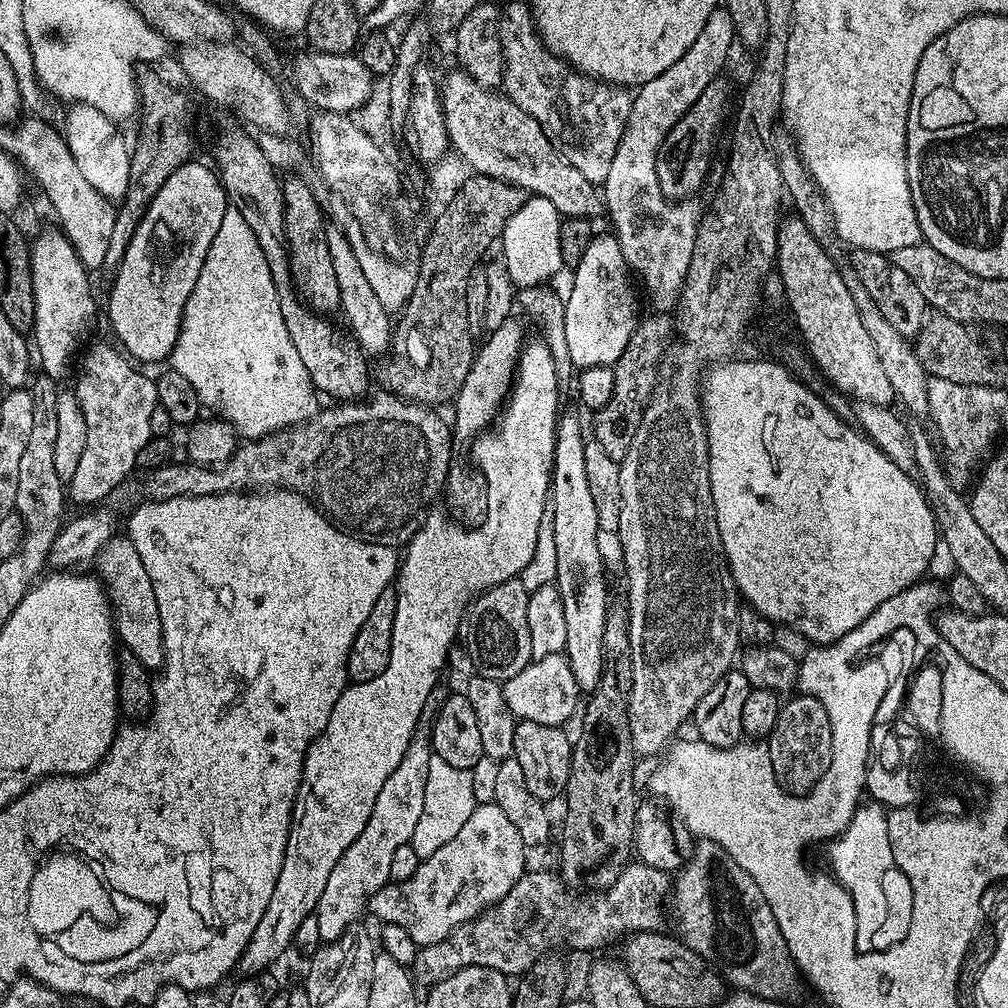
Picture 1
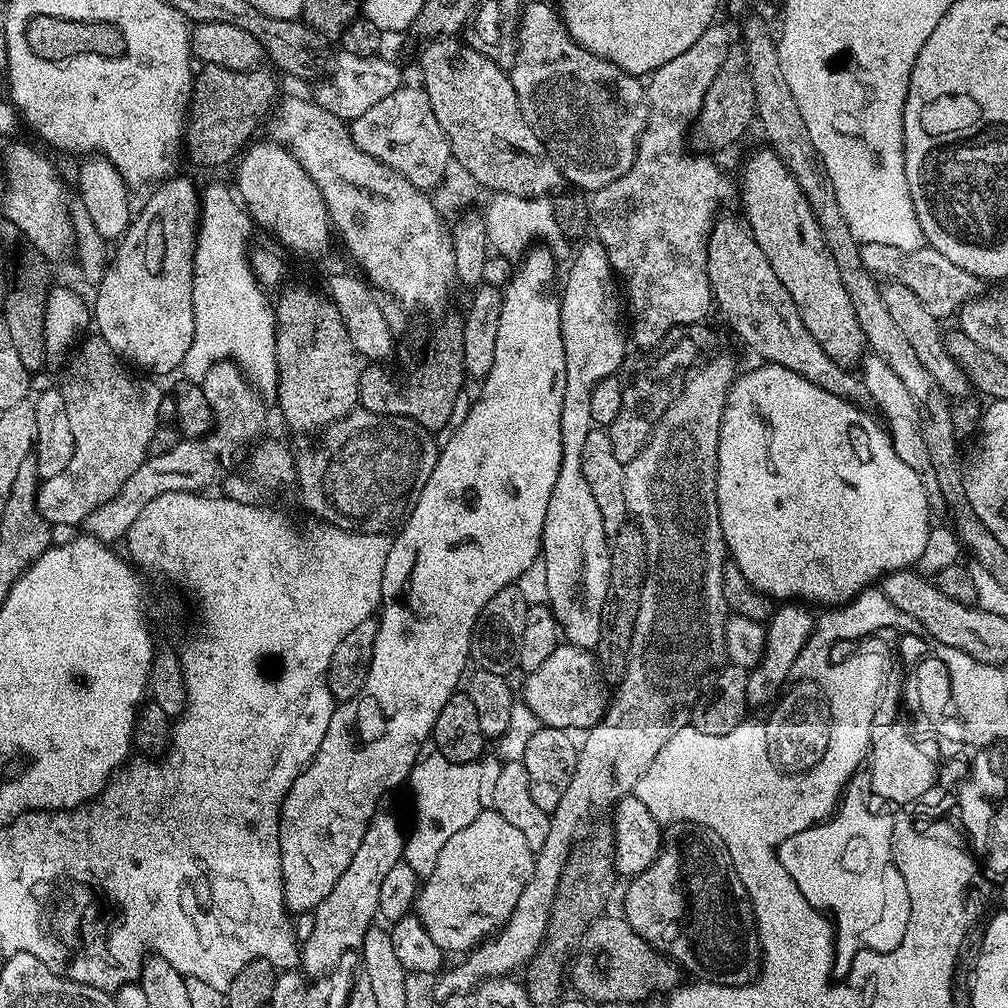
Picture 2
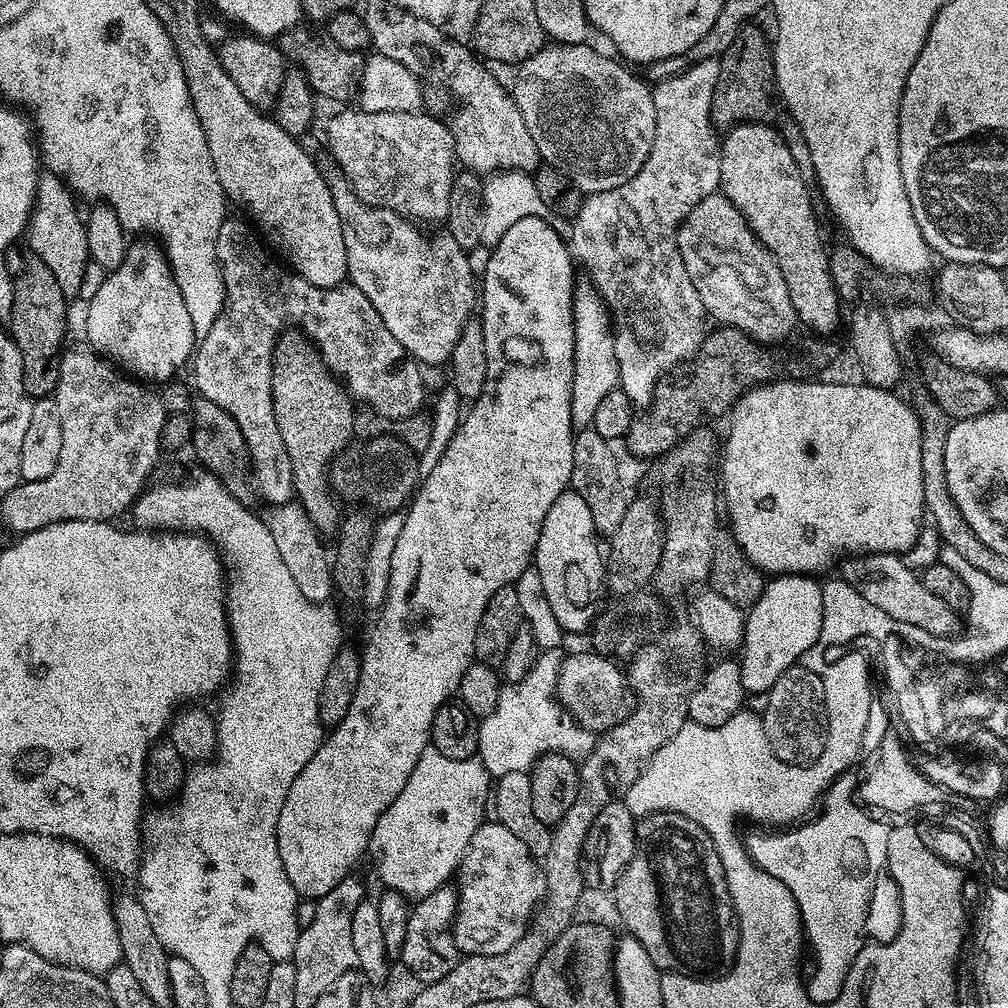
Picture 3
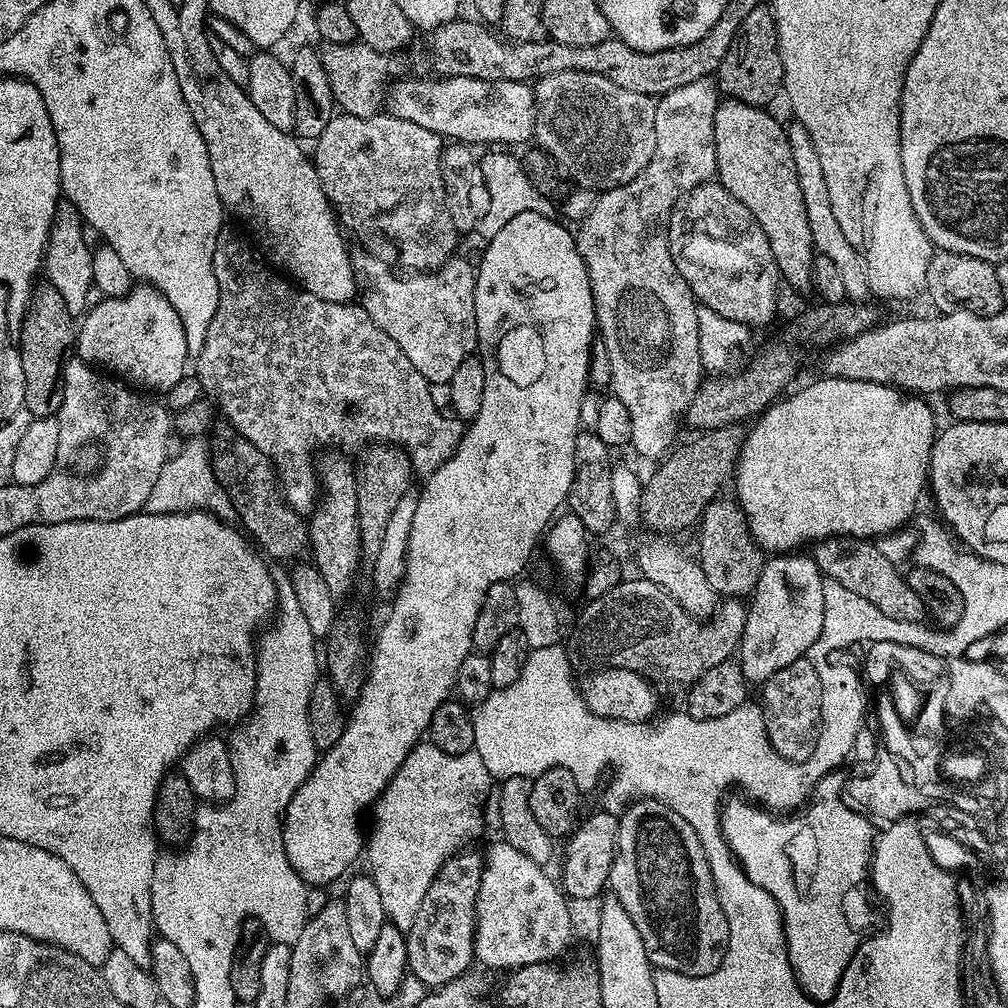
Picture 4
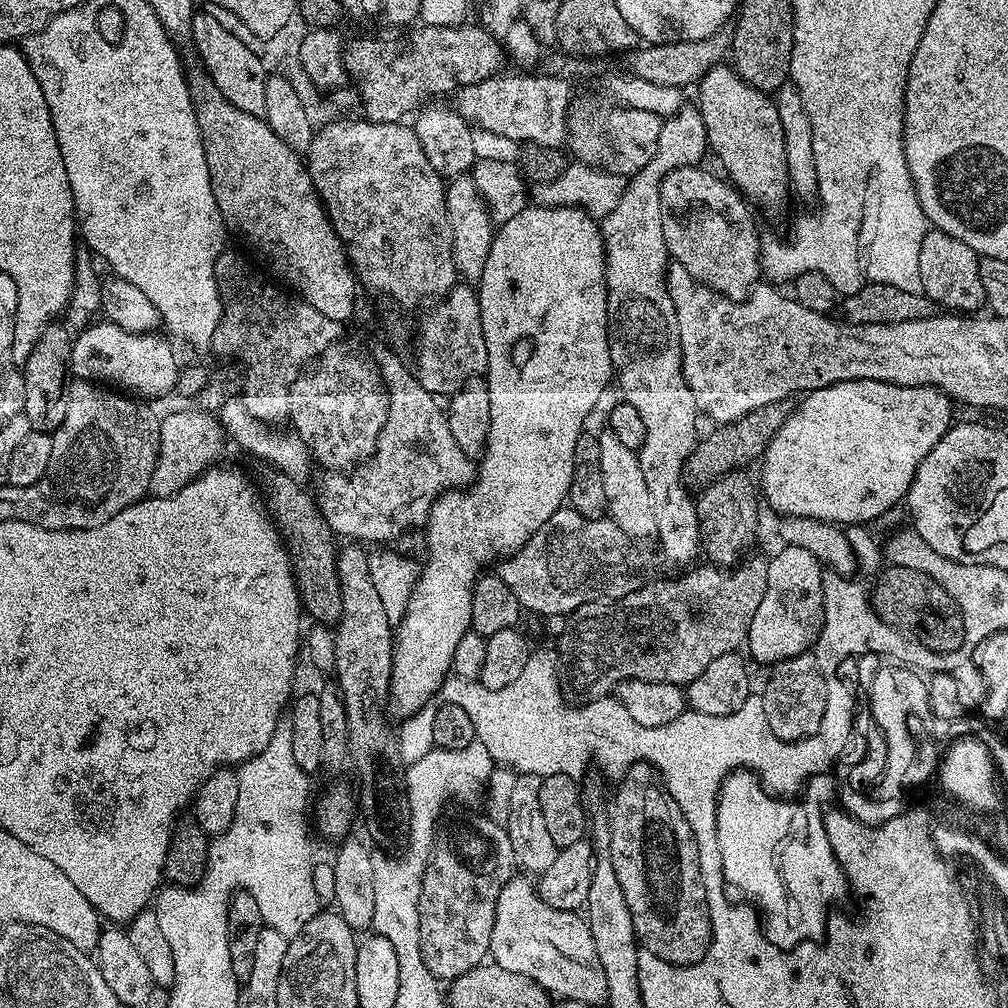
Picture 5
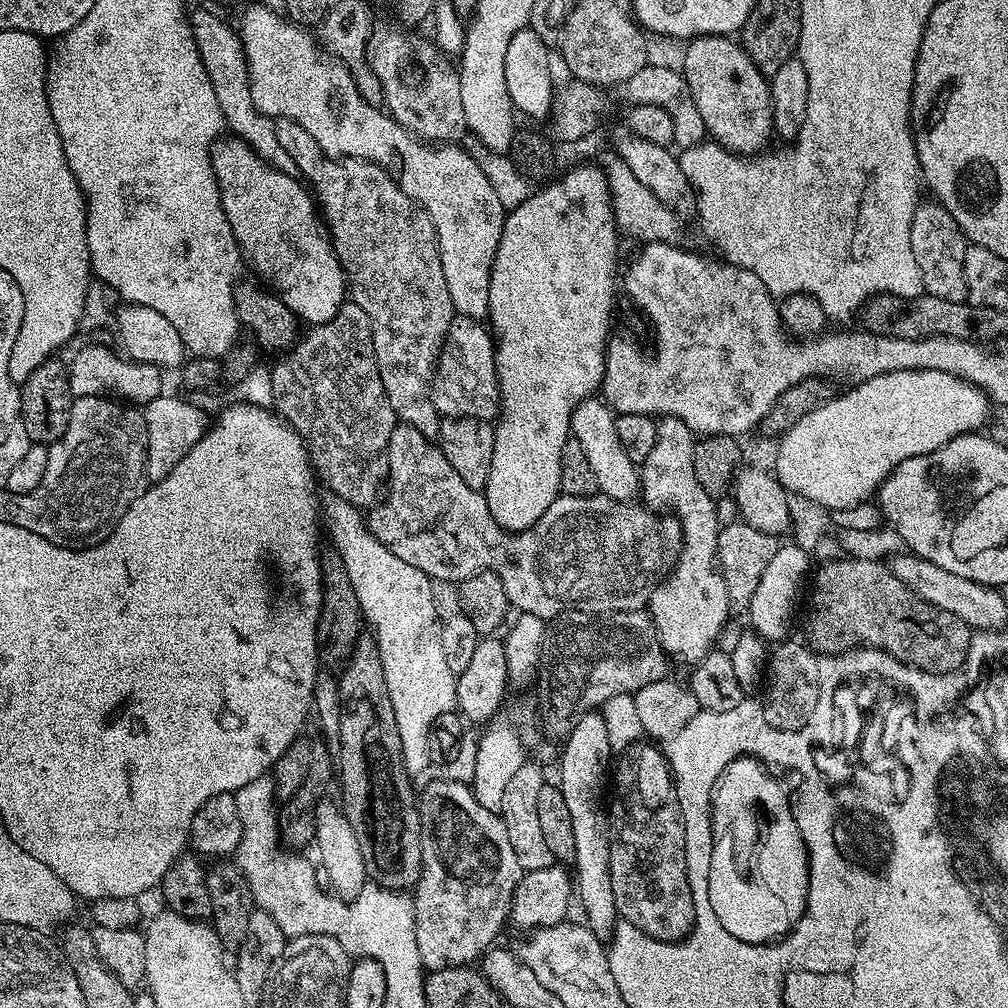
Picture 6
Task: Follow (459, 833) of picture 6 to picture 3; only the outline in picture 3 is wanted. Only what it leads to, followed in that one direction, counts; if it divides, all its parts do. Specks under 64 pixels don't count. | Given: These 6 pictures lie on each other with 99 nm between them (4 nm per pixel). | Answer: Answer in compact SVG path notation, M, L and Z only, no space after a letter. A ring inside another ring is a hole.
M445 886L434 890L434 894L426 894L426 898L415 901L411 905L406 922L406 938L402 942L398 955L399 963L404 964L411 974L416 975L424 984L438 982L438 978L446 978L450 970L462 958L452 937L452 923L456 920L457 889Z

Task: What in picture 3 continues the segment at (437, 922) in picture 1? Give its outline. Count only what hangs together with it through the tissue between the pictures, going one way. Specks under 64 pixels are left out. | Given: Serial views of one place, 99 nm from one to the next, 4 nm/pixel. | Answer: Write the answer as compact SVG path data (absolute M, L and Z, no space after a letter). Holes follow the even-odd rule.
M485 822L470 838L468 850L460 859L458 869L458 895L456 898L456 920L452 923L452 937L461 953L470 956L493 956L502 954L518 942L528 931L533 912L544 899L544 874L537 857L522 846L515 834L498 822Z

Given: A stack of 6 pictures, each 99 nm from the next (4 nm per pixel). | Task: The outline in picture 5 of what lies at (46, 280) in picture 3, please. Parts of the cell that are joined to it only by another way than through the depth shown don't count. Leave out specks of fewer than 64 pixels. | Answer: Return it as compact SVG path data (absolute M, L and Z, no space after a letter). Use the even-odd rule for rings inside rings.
M53 322L45 328L40 341L22 360L24 377L24 415L30 422L33 432L53 433L60 427L62 418L66 418L66 410L62 401L66 396L66 385L70 380L72 362L73 333L63 323Z

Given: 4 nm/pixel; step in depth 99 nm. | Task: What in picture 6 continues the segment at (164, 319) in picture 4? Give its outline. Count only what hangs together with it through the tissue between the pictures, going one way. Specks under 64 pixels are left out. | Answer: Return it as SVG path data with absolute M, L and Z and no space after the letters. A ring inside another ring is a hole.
M88 344L85 348L77 350L76 357L70 360L68 370L68 381L73 397L109 396L119 398L124 402L131 402L136 406L148 406L140 404L148 404L151 400L159 401L162 396L160 393L161 369L153 364L133 362L121 355L119 351L116 352L111 352L110 349L103 348L100 344Z

